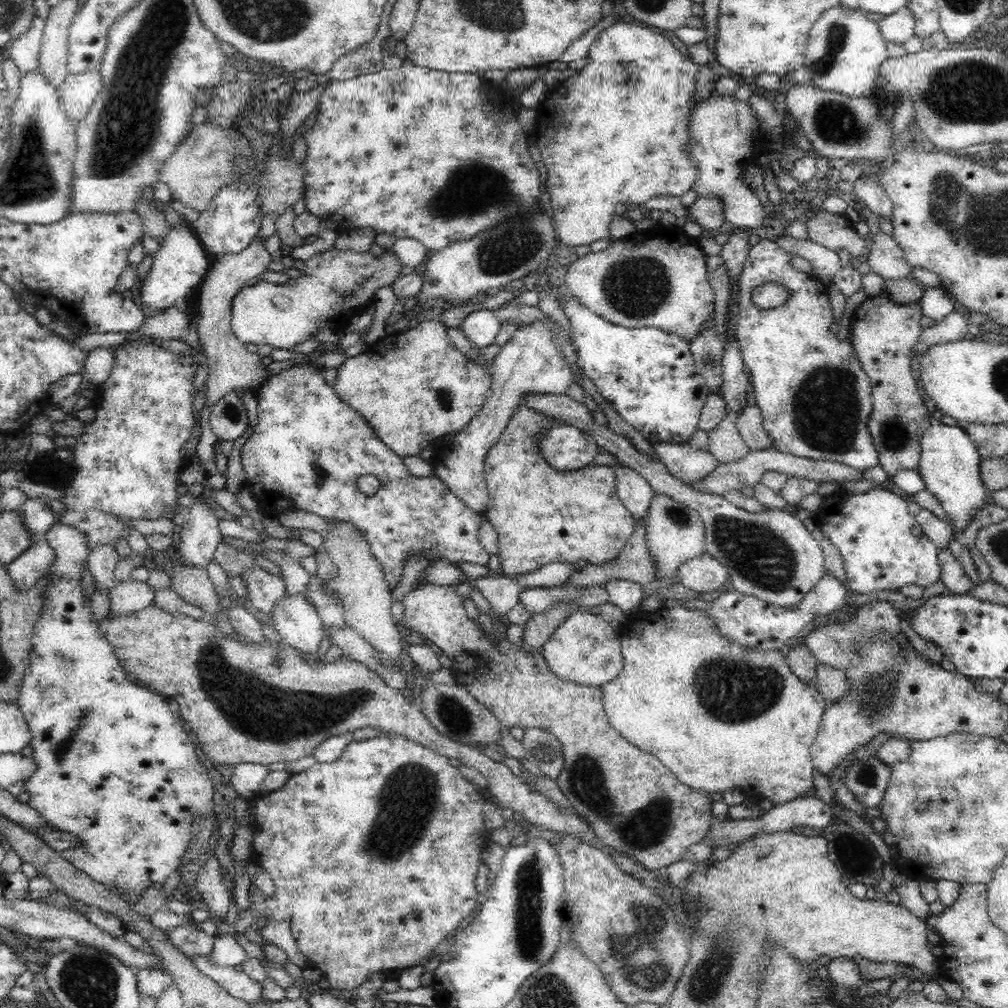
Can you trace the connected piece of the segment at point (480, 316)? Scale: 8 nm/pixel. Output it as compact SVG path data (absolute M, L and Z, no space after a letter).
M490 309L472 311L460 324L464 335L478 348L486 348L486 346L496 343L496 336L498 336L500 328L500 319Z

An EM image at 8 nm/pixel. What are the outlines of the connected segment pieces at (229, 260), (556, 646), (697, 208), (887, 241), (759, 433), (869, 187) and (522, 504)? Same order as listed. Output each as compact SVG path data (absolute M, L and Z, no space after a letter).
M254 242L242 250L238 256L222 256L213 262L209 271L204 275L196 299L199 302L201 319L199 320L199 342L203 344L204 354L209 362L209 377L207 378L207 403L205 407L214 405L233 388L246 388L252 392L268 378L264 374L265 365L260 363L258 354L250 354L244 344L238 342L234 333L229 329L231 300L246 282L252 278L259 278L268 272L270 255L262 243Z
M572 611L558 623L552 636L540 650L546 668L560 680L590 688L603 688L616 680L624 670L618 630L599 615L588 611Z
M710 196L710 198L698 198L687 211L688 221L694 223L705 236L714 236L724 224L721 202Z
M881 231L875 237L872 251L869 255L871 270L884 280L914 279L912 266L906 262L904 251L896 240Z
M746 405L738 413L736 429L744 441L744 445L752 451L772 449L770 439L762 427L762 415L754 405Z
M860 178L853 183L853 192L859 202L866 204L868 208L880 219L894 221L891 200L886 196L884 189L879 185L878 180Z
M518 406L513 410L508 426L485 459L484 479L489 503L484 510L484 516L494 525L499 536L497 555L502 565L502 577L528 576L542 566L556 562L572 565L582 560L588 565L600 565L616 561L634 532L635 524L631 514L618 501L615 468L594 467L594 464L590 464L576 472L556 472L540 459L536 434L548 428L554 421L541 412Z

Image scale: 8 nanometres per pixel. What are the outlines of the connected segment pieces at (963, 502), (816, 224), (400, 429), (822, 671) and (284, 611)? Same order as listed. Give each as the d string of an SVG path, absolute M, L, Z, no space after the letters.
M933 421L921 439L921 460L919 473L927 490L942 503L944 510L953 520L953 532L960 532L970 524L972 516L983 508L982 502L988 498L986 489L980 481L980 457L968 434L958 425L946 426Z
M824 208L815 211L813 215L805 223L805 233L810 242L836 253L846 250L854 265L866 258L866 238L856 232L856 222L844 213L830 214Z
M432 319L423 321L416 324L413 329L408 329L392 335L386 334L374 344L369 345L366 353L357 357L350 357L345 363L338 367L337 381L334 386L338 397L344 402L347 402L355 411L358 411L358 413L367 420L374 434L378 436L378 439L382 441L390 451L398 454L402 458L420 456L422 455L422 452L425 452L430 446L433 446L435 441L439 438L444 438L453 434L458 435L461 431L464 431L469 426L470 422L473 422L474 418L478 417L480 410L482 410L482 406L484 406L486 400L490 398L490 392L492 392L492 385L490 385L491 375L477 364L474 364L467 356L454 350L449 345L445 336L445 325L440 320Z
M817 666L816 671L818 671L817 691L822 695L826 705L840 703L852 692L852 683L848 681L843 671L827 666Z
M288 596L280 598L272 618L275 622L274 628L280 633L282 641L290 648L297 650L303 658L314 656L320 650L320 644L323 640L323 624L321 623L316 611L308 603L304 596Z

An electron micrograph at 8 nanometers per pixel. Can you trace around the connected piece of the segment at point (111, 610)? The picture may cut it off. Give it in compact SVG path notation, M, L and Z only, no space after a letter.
M133 581L121 583L114 586L109 597L107 618L116 620L116 618L126 618L134 612L140 612L151 605L154 598L153 590L147 583Z

